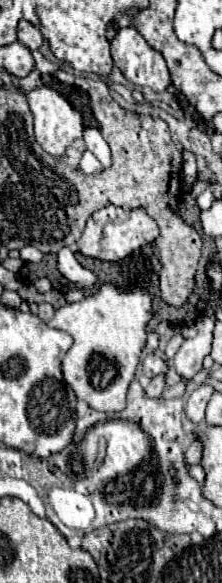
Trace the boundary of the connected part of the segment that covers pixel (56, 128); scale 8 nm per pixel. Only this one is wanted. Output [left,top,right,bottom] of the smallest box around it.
[27,87,83,159]

